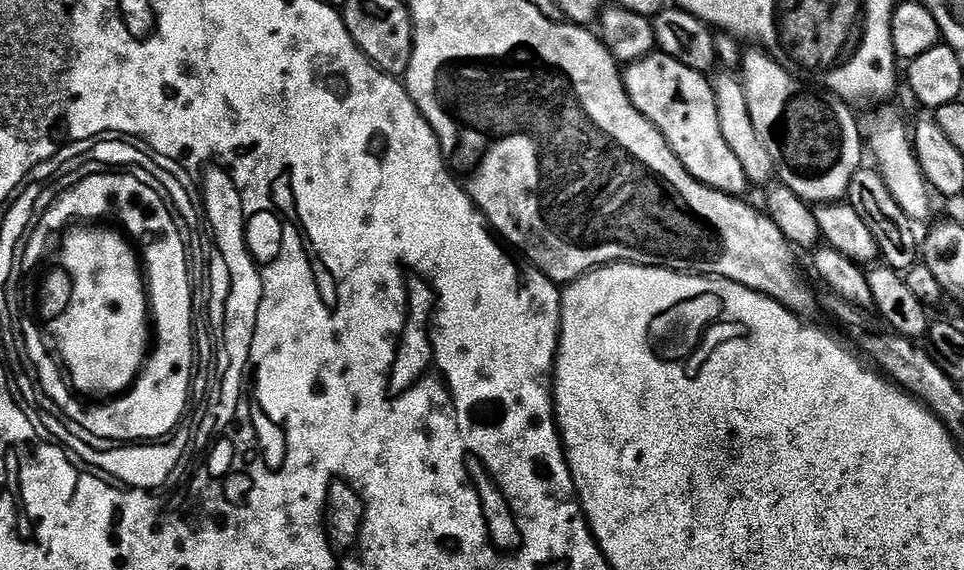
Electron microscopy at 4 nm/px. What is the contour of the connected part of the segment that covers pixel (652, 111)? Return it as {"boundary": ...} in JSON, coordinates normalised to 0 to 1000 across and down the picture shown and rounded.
{"boundary":[[[717,119],[714,137],[703,137],[699,144],[697,165],[693,165],[693,161],[670,161],[668,168],[659,168],[656,174],[656,182],[689,237],[691,249],[697,258],[701,275],[710,286],[710,296],[720,314],[727,316],[729,323],[737,326],[741,333],[751,337],[751,305],[769,309],[772,300],[770,298],[770,284],[766,284],[761,263],[757,263],[757,256],[749,235],[747,195],[743,184],[743,163],[740,149],[738,146],[734,149],[734,139],[735,135],[731,128]]]}

